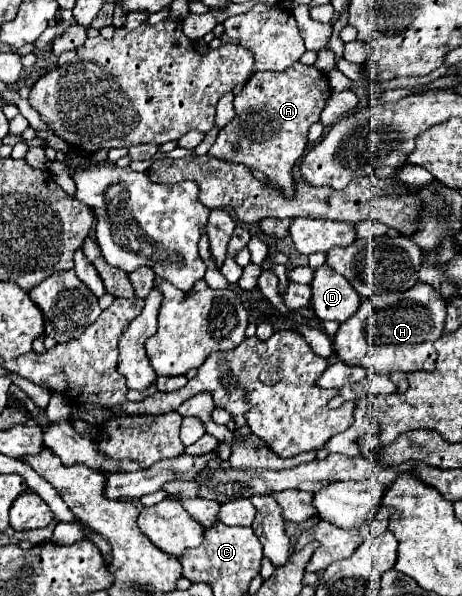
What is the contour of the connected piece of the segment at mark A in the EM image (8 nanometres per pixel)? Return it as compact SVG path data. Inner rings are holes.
M300 61L284 71L254 73L234 97L236 115L224 129L220 129L208 155L262 171L272 185L280 187L285 197L290 198L294 195L292 168L306 149L310 125L320 119L330 95L332 89L328 75Z

